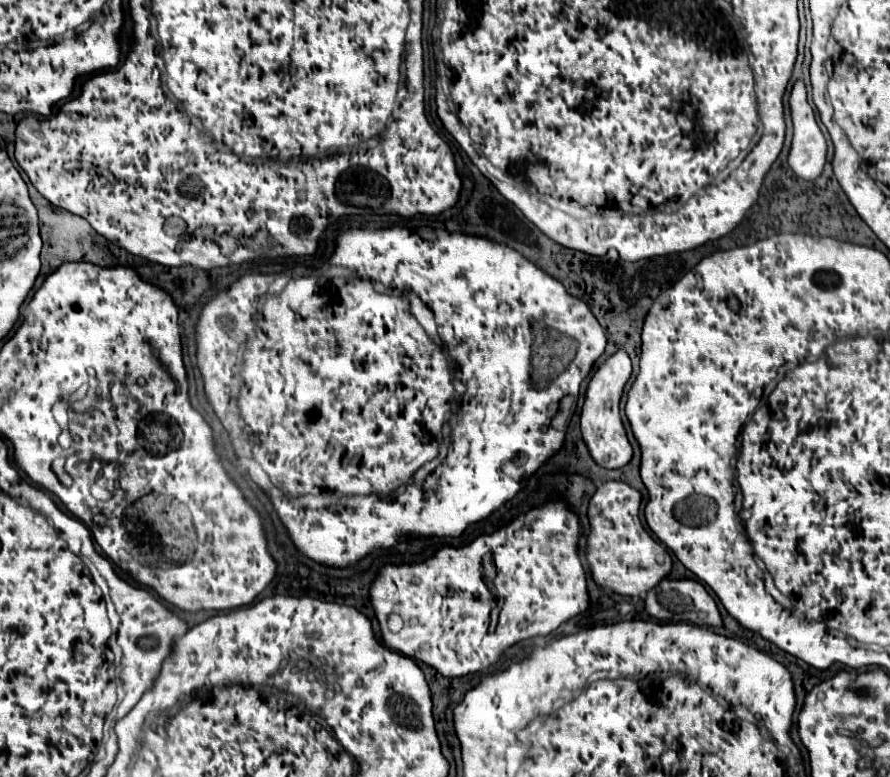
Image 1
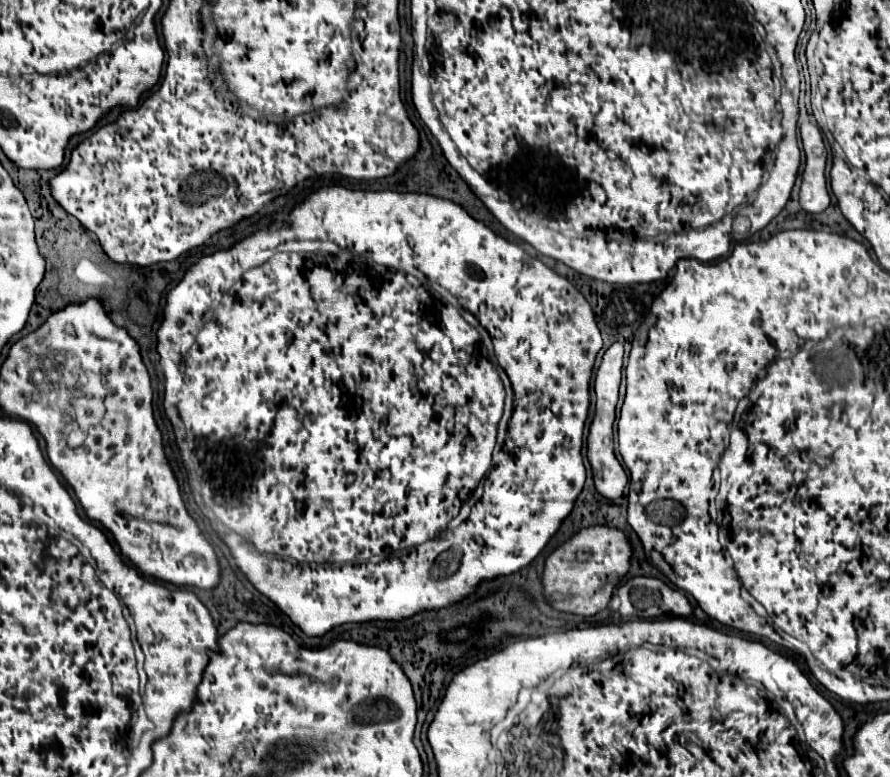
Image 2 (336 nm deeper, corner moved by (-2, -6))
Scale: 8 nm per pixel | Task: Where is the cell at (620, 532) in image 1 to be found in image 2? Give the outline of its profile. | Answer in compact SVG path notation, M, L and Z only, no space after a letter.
M609 525L583 527L549 555L543 575L545 595L549 603L559 611L577 613L585 617L597 615L615 597L621 579L631 569L631 557L633 545L623 529Z

